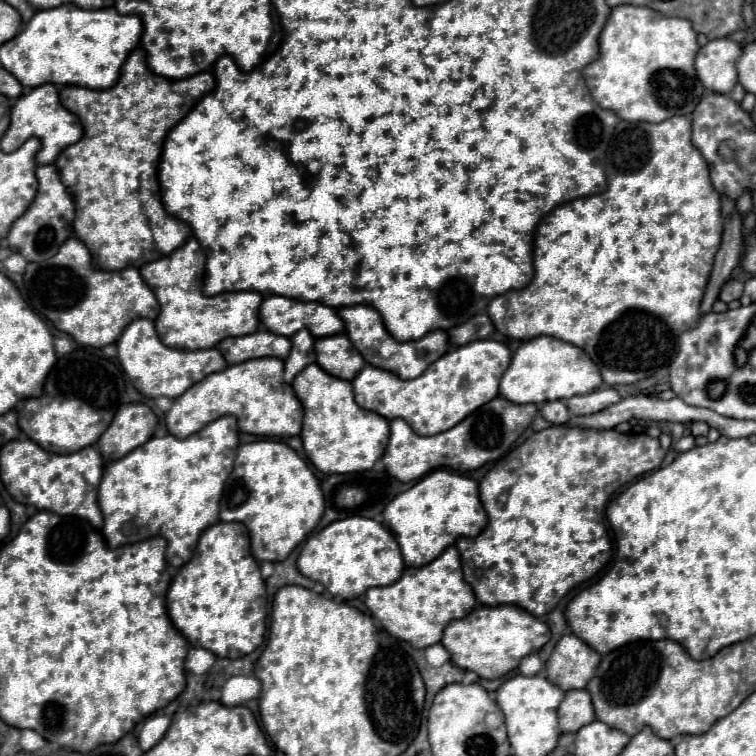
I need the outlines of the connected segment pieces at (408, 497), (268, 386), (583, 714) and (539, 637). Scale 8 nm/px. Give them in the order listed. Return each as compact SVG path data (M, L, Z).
M433 470L415 486L395 496L383 510L383 526L395 534L407 566L425 566L433 562L447 546L461 536L477 536L487 526L487 514L479 500L479 488L473 478Z
M257 358L209 374L175 400L173 408L167 412L165 422L169 434L177 438L187 438L199 432L209 422L227 414L237 416L239 430L247 434L271 438L297 436L303 426L303 406L295 396L291 384L283 382L283 360Z
M569 690L557 708L559 728L563 732L577 732L595 720L595 712L591 706L591 694L587 690Z
M479 606L471 614L467 614L465 618L449 622L445 632L443 632L441 644L451 652L451 660L459 668L477 672L481 678L491 680L491 678L501 678L507 672L515 670L519 666L521 658L525 658L531 652L537 652L543 644L547 644L549 636L551 636L549 626L543 620L535 618L533 614L527 614L527 610L523 610L523 608L517 608L517 606Z

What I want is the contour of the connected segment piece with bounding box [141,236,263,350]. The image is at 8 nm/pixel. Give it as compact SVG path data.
M193 236L183 246L179 246L179 250L173 250L169 256L163 256L159 260L147 262L141 268L143 280L151 286L151 290L155 292L155 296L161 304L161 312L155 320L157 334L159 334L161 342L171 348L205 350L205 348L217 346L223 338L253 334L259 326L259 302L263 302L263 296L259 292L231 292L231 294L219 294L219 296L205 296L201 292L203 272L205 272L205 254L201 250L201 244Z

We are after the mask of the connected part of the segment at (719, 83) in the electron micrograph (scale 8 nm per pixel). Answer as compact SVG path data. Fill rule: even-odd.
M731 38L709 40L697 54L697 78L709 92L727 94L737 84L735 62L743 54L743 46Z

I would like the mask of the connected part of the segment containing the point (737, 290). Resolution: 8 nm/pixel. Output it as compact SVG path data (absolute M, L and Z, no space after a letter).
M727 280L725 286L721 288L719 300L723 302L731 302L731 300L739 300L743 294L743 284L739 280Z

